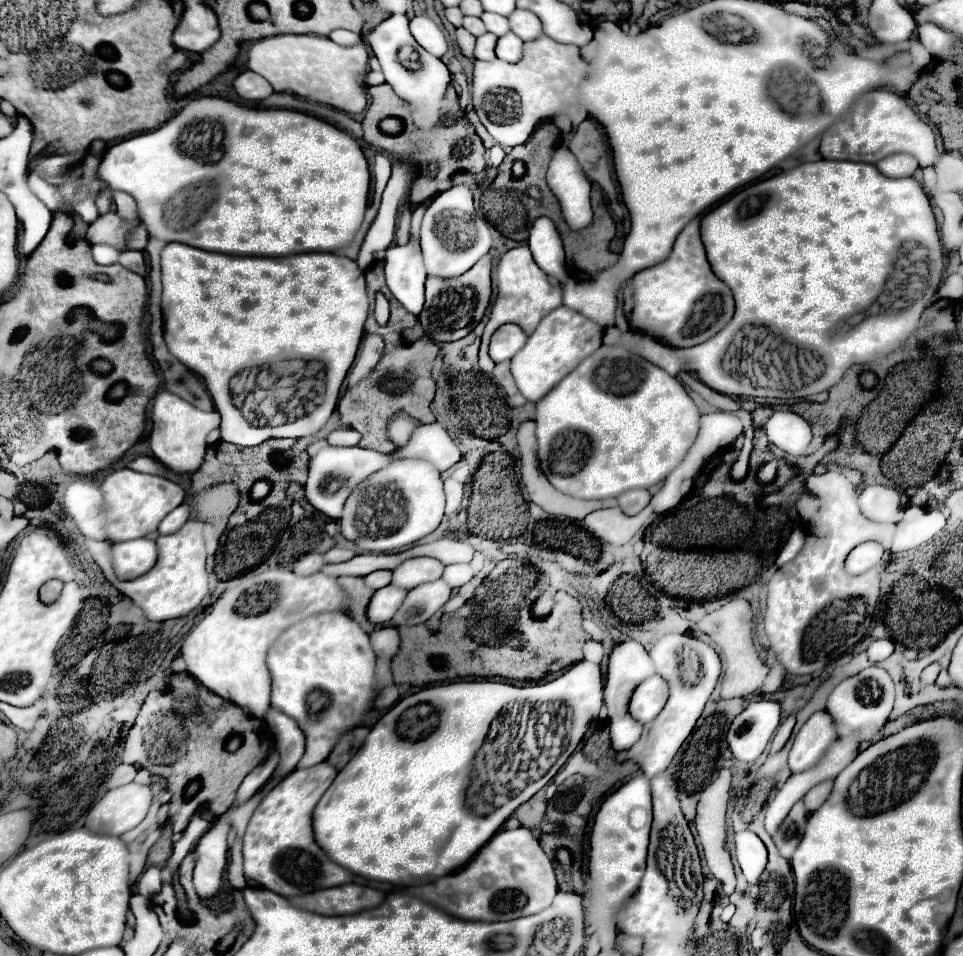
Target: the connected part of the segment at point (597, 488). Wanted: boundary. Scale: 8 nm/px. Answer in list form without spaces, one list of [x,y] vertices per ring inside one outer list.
[[[600,346],[592,358],[584,358],[578,368],[574,368],[570,372],[570,376],[564,376],[542,400],[536,402],[536,438],[538,438],[538,456],[546,456],[546,452],[550,452],[550,432],[566,432],[566,428],[574,428],[574,432],[582,432],[582,436],[586,436],[586,440],[590,440],[590,460],[588,460],[588,470],[592,470],[592,496],[606,496],[606,498],[616,498],[626,490],[634,490],[634,488],[650,488],[656,486],[660,482],[664,482],[664,478],[684,460],[688,448],[692,446],[696,434],[698,434],[698,422],[700,422],[700,412],[696,408],[696,404],[692,402],[692,398],[686,394],[684,386],[670,374],[666,374],[662,368],[654,366],[652,362],[640,358],[638,354],[628,352],[622,346]]]

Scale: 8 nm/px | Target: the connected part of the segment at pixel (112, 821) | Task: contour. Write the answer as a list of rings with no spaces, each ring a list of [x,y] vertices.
[[[130,782],[130,784],[122,786],[122,788],[108,790],[102,796],[102,800],[98,800],[92,806],[92,812],[86,814],[86,822],[92,824],[94,832],[102,832],[102,834],[110,834],[110,836],[122,836],[124,832],[132,830],[134,826],[138,826],[144,820],[144,816],[148,814],[150,802],[152,802],[150,786],[142,786],[142,784]]]

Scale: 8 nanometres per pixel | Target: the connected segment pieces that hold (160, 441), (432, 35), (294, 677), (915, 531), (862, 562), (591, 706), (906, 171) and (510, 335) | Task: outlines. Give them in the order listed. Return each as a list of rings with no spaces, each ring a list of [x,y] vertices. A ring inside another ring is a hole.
[[[160,390],[154,398],[154,406],[152,406],[152,420],[154,420],[154,428],[150,434],[150,450],[154,454],[154,458],[158,458],[168,470],[176,472],[176,474],[192,474],[200,468],[202,460],[204,460],[204,446],[206,446],[206,436],[210,430],[220,426],[220,414],[206,414],[198,408],[194,408],[192,404],[188,404],[186,400],[182,400],[180,396],[172,394],[170,390]]]
[[[414,16],[410,20],[410,34],[422,48],[426,48],[436,58],[440,58],[448,52],[446,32],[426,16]]]
[[[322,612],[292,624],[268,650],[266,664],[272,676],[272,708],[298,720],[300,728],[308,736],[306,752],[298,762],[298,768],[310,768],[324,762],[340,736],[358,726],[362,722],[362,716],[372,710],[372,700],[376,694],[372,688],[376,656],[370,646],[368,634],[356,620],[352,620],[344,612]]]
[[[912,508],[912,512],[896,522],[892,546],[894,552],[916,548],[924,542],[934,540],[946,526],[946,518],[940,510],[924,510],[924,508]]]
[[[876,542],[860,544],[860,546],[856,546],[856,548],[846,556],[844,570],[846,570],[846,574],[850,574],[850,576],[864,574],[866,570],[870,570],[872,566],[876,566],[876,564],[880,562],[882,554],[884,554],[884,550],[880,550]]]
[[[580,660],[568,672],[558,676],[556,680],[552,680],[548,684],[540,684],[536,688],[538,688],[536,700],[550,700],[550,702],[560,700],[570,708],[572,726],[568,730],[568,744],[578,744],[582,740],[582,736],[586,734],[590,722],[598,718],[598,712],[602,706],[602,672],[600,672],[600,666],[592,664],[588,660]]]
[[[892,154],[876,164],[876,168],[888,178],[906,178],[912,176],[918,168],[918,162],[910,154]]]
[[[504,324],[492,334],[490,358],[494,362],[510,360],[522,348],[522,344],[526,344],[526,340],[528,336],[522,332],[522,328],[518,328],[516,324]]]

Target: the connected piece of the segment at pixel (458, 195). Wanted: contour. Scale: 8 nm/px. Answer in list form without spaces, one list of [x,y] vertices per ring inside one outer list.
[[[454,186],[438,194],[428,206],[420,230],[420,246],[428,276],[456,278],[470,270],[490,250],[490,224],[484,218],[466,218],[466,214],[474,214],[472,192],[468,186]]]

